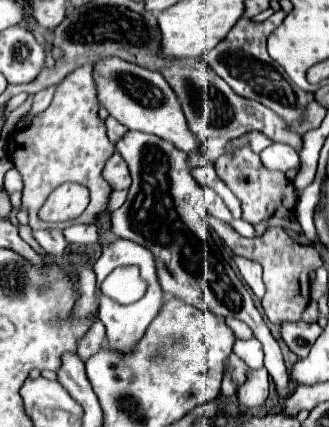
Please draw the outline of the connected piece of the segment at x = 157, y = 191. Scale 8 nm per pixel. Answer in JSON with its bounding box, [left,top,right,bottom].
[111,132,291,400]

